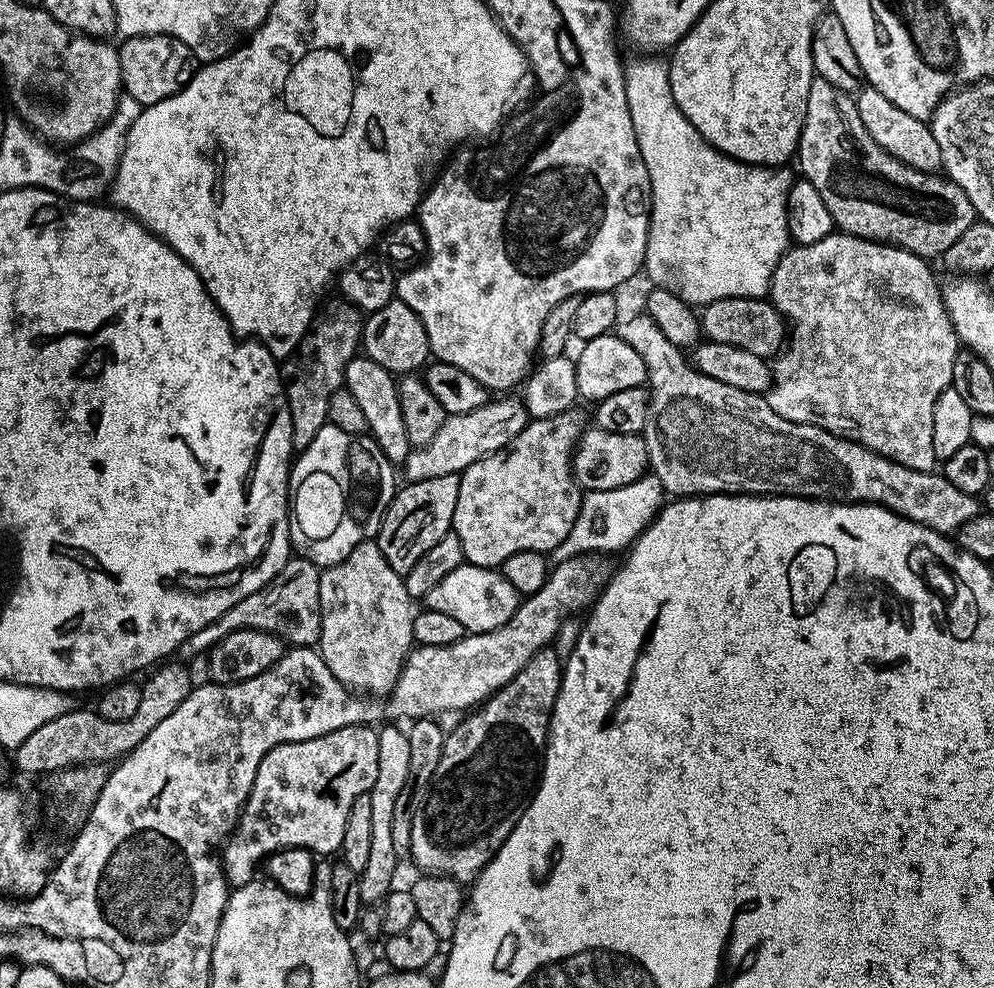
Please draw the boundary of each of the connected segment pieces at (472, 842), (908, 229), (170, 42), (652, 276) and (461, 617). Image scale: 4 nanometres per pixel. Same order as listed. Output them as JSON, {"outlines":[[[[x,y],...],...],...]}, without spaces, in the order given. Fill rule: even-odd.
{"outlines":[[[[552,646],[538,650],[538,654],[534,654],[534,658],[530,658],[530,662],[526,662],[526,666],[522,666],[522,670],[518,670],[515,678],[510,682],[506,682],[506,686],[499,688],[493,696],[489,696],[475,710],[469,711],[463,717],[465,720],[453,732],[449,731],[445,735],[444,745],[442,746],[442,758],[438,762],[438,770],[434,770],[434,778],[419,797],[416,809],[412,815],[412,825],[410,826],[410,860],[413,860],[421,868],[419,871],[423,875],[445,876],[451,880],[457,880],[461,886],[471,885],[480,877],[480,871],[492,861],[492,855],[499,850],[502,842],[506,842],[506,838],[510,838],[514,826],[518,826],[522,814],[526,814],[532,797],[536,795],[536,785],[540,782],[540,773],[544,762],[544,749],[548,747],[548,723],[552,717],[556,695],[560,689],[561,675],[561,653],[557,652],[555,647]]],[[[819,78],[813,79],[810,94],[806,98],[806,118],[804,119],[804,129],[800,132],[798,160],[799,156],[800,168],[804,171],[801,172],[803,179],[809,180],[814,186],[814,190],[818,190],[822,202],[826,202],[826,210],[830,210],[833,225],[841,232],[849,232],[851,236],[857,236],[863,240],[878,240],[882,244],[894,244],[898,248],[904,248],[907,252],[913,252],[916,256],[940,258],[943,257],[946,250],[950,250],[950,246],[954,246],[954,242],[958,242],[958,238],[962,238],[963,232],[970,230],[972,223],[978,219],[974,206],[970,202],[970,198],[966,198],[962,186],[958,186],[954,181],[948,179],[947,175],[923,172],[916,170],[914,166],[906,166],[902,162],[898,162],[898,158],[894,158],[886,150],[882,150],[882,146],[878,146],[878,142],[874,142],[874,138],[870,138],[866,126],[862,126],[862,118],[858,114],[855,99],[849,93],[838,90],[836,86],[830,86],[830,82]]],[[[129,36],[123,41],[124,45],[119,45],[120,53],[120,82],[123,91],[134,98],[142,106],[162,102],[162,98],[170,98],[178,94],[178,90],[185,88],[194,78],[198,61],[195,54],[186,46],[186,42],[178,42],[178,38],[173,36]]],[[[656,54],[641,55],[641,60],[630,63],[624,69],[626,82],[626,106],[630,106],[630,122],[634,122],[634,138],[638,138],[638,150],[642,150],[642,162],[646,162],[646,174],[650,174],[650,190],[652,191],[652,215],[648,222],[648,245],[644,255],[643,271],[653,285],[662,288],[673,288],[688,304],[703,306],[718,298],[764,298],[769,295],[772,286],[772,275],[778,262],[790,247],[788,235],[788,195],[794,183],[791,167],[765,166],[763,164],[743,164],[733,156],[720,152],[705,138],[697,128],[682,114],[682,110],[674,102],[674,94],[668,77],[668,64],[660,61]]],[[[465,562],[458,566],[458,570],[446,574],[446,578],[442,578],[442,582],[438,582],[430,594],[422,597],[422,604],[424,608],[439,610],[441,614],[451,614],[457,622],[462,622],[465,633],[471,634],[498,630],[510,622],[521,599],[520,592],[514,590],[514,586],[510,586],[510,582],[506,582],[504,575],[497,569]]]]}

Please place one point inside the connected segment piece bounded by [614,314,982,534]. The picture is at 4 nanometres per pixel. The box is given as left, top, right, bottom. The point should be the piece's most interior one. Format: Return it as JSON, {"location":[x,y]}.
{"location":[702,437]}

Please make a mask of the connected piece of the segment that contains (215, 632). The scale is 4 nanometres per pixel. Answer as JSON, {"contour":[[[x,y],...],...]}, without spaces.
{"contour":[[[289,558],[286,566],[262,590],[247,596],[242,602],[234,602],[222,618],[202,626],[195,634],[190,634],[178,649],[181,661],[193,660],[212,651],[212,647],[226,634],[234,630],[262,630],[280,637],[292,646],[316,646],[320,643],[320,572],[318,565],[303,558]]]}

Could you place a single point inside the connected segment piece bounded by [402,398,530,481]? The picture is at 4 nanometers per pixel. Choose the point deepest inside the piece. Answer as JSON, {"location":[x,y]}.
{"location":[464,439]}

